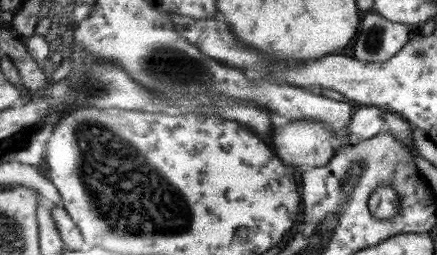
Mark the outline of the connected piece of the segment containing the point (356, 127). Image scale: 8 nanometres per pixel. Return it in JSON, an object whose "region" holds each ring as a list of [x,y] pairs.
{"region":[[[375,105],[357,108],[350,121],[350,140],[348,143],[357,145],[360,141],[370,140],[382,129],[385,129],[383,110]]]}

